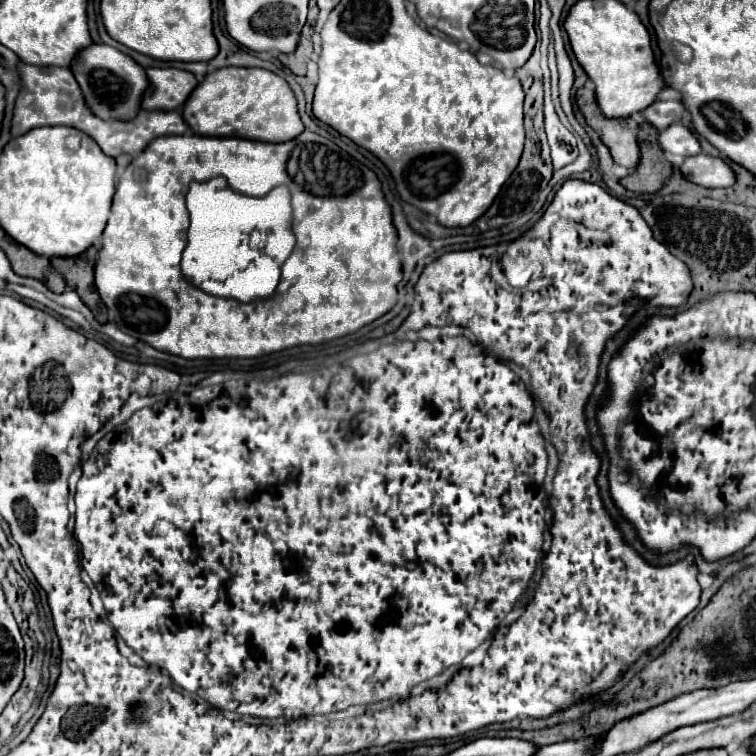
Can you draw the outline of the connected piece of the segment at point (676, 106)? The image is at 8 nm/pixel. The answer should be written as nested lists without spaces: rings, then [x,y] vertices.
[[[668,88],[658,95],[656,105],[652,105],[648,111],[644,111],[644,115],[652,121],[654,127],[664,129],[664,127],[672,125],[674,121],[678,121],[685,110],[682,95],[678,91]]]

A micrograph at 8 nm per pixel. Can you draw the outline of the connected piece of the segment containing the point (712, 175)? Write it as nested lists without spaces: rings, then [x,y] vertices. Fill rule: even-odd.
[[[694,155],[694,157],[688,157],[680,169],[688,181],[702,187],[722,189],[722,187],[732,187],[736,183],[736,173],[732,171],[732,167],[718,157]]]

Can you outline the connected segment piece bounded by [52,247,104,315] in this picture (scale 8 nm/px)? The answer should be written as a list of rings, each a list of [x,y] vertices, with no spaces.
[[[90,247],[78,257],[72,259],[52,259],[52,267],[66,279],[70,289],[78,289],[82,301],[90,307],[92,313],[102,315],[104,305],[98,299],[94,287],[94,265],[96,265],[96,247]]]

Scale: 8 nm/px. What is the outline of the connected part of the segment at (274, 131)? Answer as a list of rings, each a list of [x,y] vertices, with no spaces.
[[[224,67],[206,75],[206,81],[192,91],[184,105],[184,119],[198,135],[244,137],[252,141],[284,143],[304,131],[292,87],[266,69]]]

